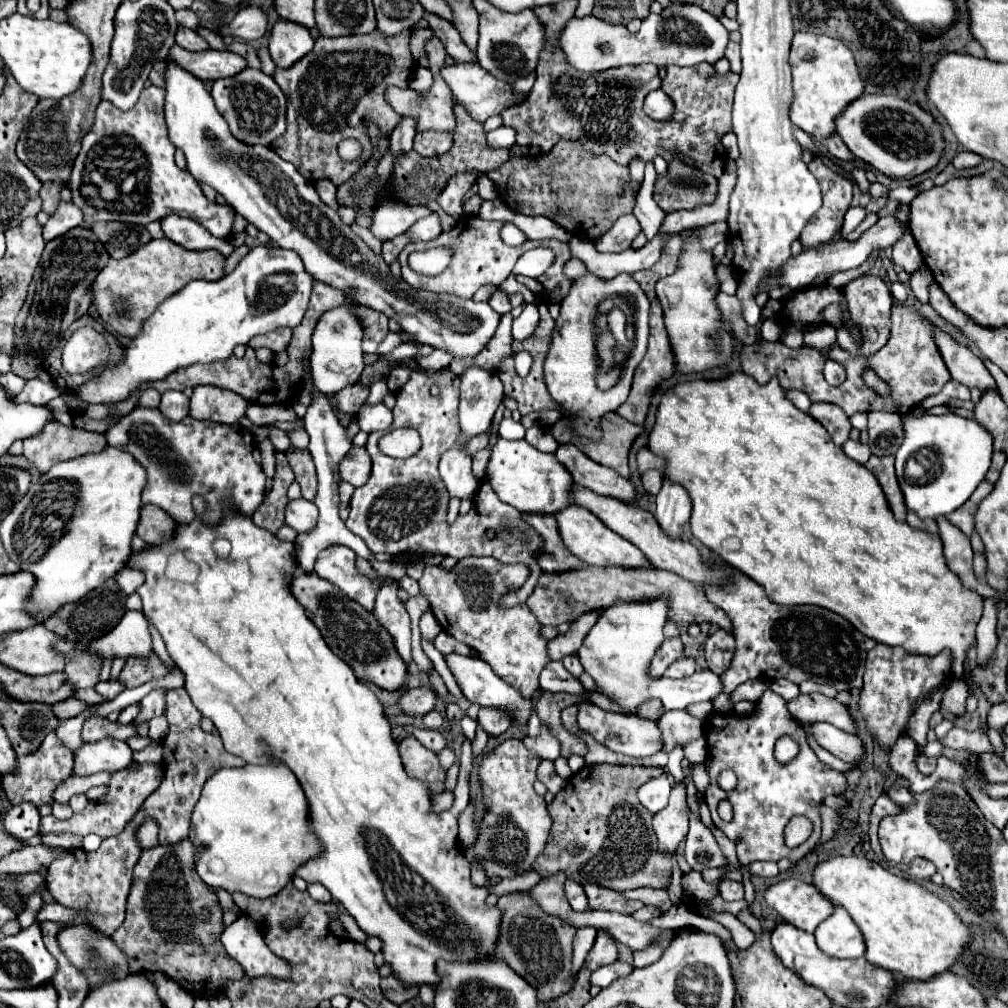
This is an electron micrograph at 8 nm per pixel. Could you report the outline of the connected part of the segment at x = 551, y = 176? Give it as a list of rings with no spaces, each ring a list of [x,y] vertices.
[[[558,142],[542,158],[510,158],[504,166],[488,172],[508,208],[546,216],[580,238],[600,238],[612,224],[634,208],[634,192],[626,186],[628,168],[608,156],[588,154],[578,142]]]

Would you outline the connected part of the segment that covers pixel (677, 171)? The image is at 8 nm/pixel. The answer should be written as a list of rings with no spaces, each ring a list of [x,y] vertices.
[[[668,166],[666,176],[658,176],[654,198],[664,212],[692,210],[702,204],[712,204],[718,192],[718,180],[694,166]]]

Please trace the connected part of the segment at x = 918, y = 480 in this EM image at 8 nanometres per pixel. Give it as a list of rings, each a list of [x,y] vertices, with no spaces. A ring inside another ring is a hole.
[[[958,414],[908,418],[904,416],[906,438],[896,452],[896,476],[906,508],[920,518],[938,518],[960,508],[984,480],[992,458],[992,436],[976,420]],[[906,466],[922,466],[906,470]]]

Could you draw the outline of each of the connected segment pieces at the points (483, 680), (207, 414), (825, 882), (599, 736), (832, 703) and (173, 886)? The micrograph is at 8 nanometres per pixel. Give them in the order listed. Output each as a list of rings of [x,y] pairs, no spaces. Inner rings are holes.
[[[444,654],[446,666],[450,668],[450,672],[454,674],[462,694],[470,700],[476,702],[480,706],[496,706],[496,708],[508,708],[512,710],[512,722],[516,726],[526,724],[530,718],[530,700],[522,698],[514,688],[510,688],[506,682],[500,680],[500,676],[496,676],[492,672],[492,668],[488,666],[488,662],[484,662],[482,658],[474,658],[474,656],[462,656],[462,654]]]
[[[196,386],[190,398],[190,416],[212,422],[236,424],[240,418],[246,416],[248,404],[250,400],[232,390],[216,386]]]
[[[834,856],[824,862],[818,862],[812,872],[812,884],[834,906],[842,906],[850,914],[854,924],[860,928],[864,942],[866,942],[866,960],[874,966],[886,968],[886,970],[902,976],[902,978],[928,980],[934,974],[948,970],[956,962],[956,958],[962,954],[964,946],[968,946],[968,942],[972,940],[968,926],[936,894],[924,890],[910,878],[900,878],[900,876],[888,872],[886,868],[882,868],[880,864],[876,864],[868,858]]]
[[[578,702],[578,726],[586,734],[590,734],[596,742],[604,744],[606,748],[632,756],[632,758],[646,758],[656,752],[660,752],[660,730],[656,730],[656,722],[638,718],[638,716],[624,716],[624,714],[614,714],[614,712],[604,712],[592,702]]]
[[[798,694],[786,704],[790,714],[800,722],[830,722],[850,734],[856,730],[846,706],[836,698],[828,698],[824,694]]]
[[[184,838],[170,846],[154,846],[154,848],[142,850],[140,860],[134,868],[134,884],[126,904],[126,920],[112,934],[112,938],[124,950],[124,954],[128,954],[132,972],[138,972],[140,968],[162,972],[168,978],[176,980],[192,996],[204,998],[204,996],[216,994],[216,990],[228,978],[240,978],[244,970],[236,960],[228,958],[228,954],[224,954],[224,946],[220,946],[220,934],[224,930],[222,910],[218,906],[218,898],[214,890],[208,884],[204,884],[202,878],[196,874],[194,858],[196,858],[196,846],[190,842],[190,838]],[[204,906],[212,912],[208,924],[202,924],[202,916],[200,916],[200,910]]]

